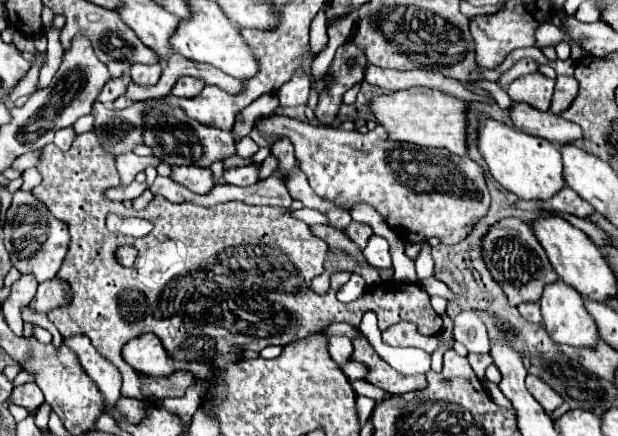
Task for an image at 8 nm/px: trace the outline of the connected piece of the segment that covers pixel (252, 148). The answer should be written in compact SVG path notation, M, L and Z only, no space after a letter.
M244 137L244 139L236 141L236 155L238 157L246 159L246 157L252 157L256 151L258 151L258 145L250 137Z

